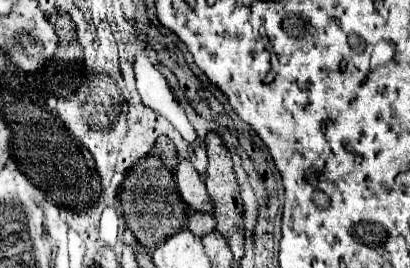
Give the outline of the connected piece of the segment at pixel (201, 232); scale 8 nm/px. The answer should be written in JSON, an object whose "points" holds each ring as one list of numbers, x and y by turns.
{"points":[[193,212,189,216,189,226,187,226,195,236,205,236,209,232,213,232,213,216,211,214,203,214,203,212]]}

